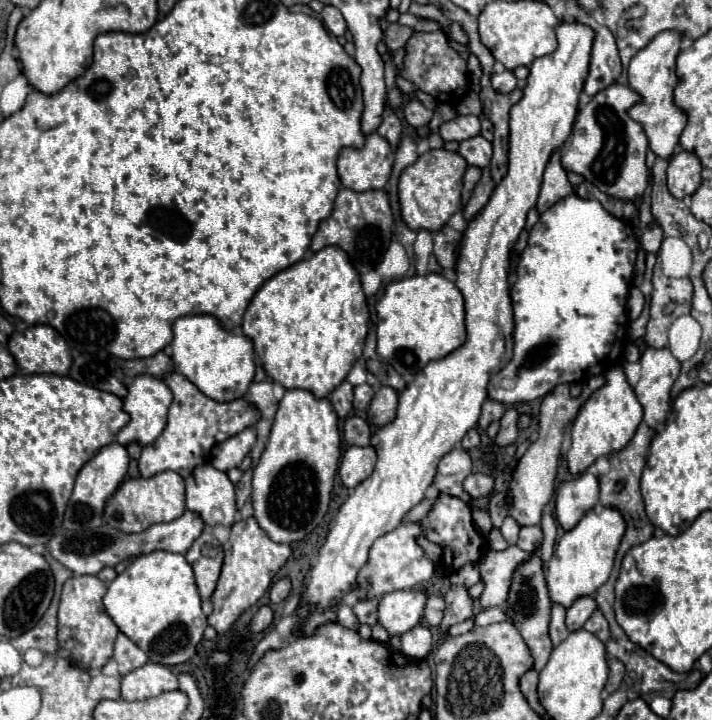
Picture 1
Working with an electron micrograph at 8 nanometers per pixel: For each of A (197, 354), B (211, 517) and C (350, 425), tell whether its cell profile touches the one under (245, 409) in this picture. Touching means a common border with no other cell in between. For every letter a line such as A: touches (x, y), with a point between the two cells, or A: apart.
A: touches (202, 391)
B: touches (195, 468)
C: apart

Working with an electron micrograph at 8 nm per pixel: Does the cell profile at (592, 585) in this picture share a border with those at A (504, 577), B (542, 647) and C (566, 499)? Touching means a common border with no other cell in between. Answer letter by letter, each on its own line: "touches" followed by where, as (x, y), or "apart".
A: apart
B: touches (547, 586)
C: touches (579, 520)

